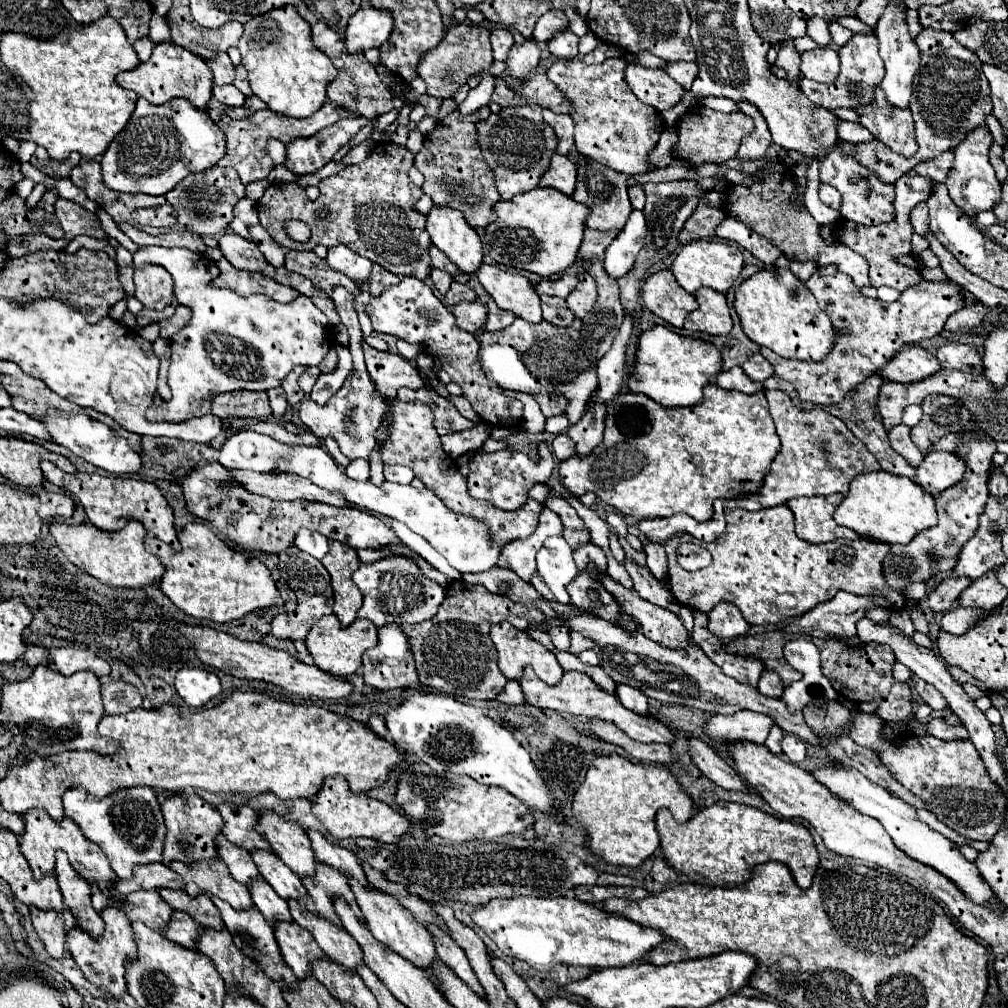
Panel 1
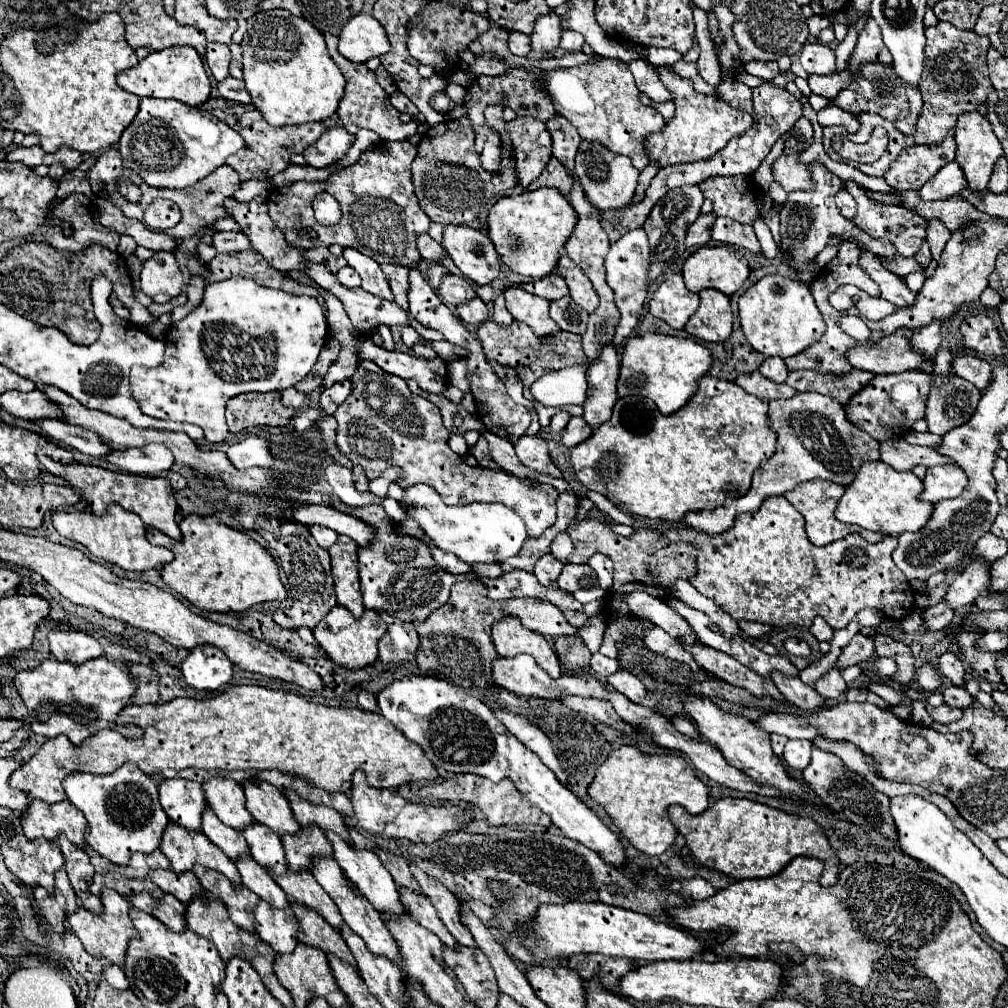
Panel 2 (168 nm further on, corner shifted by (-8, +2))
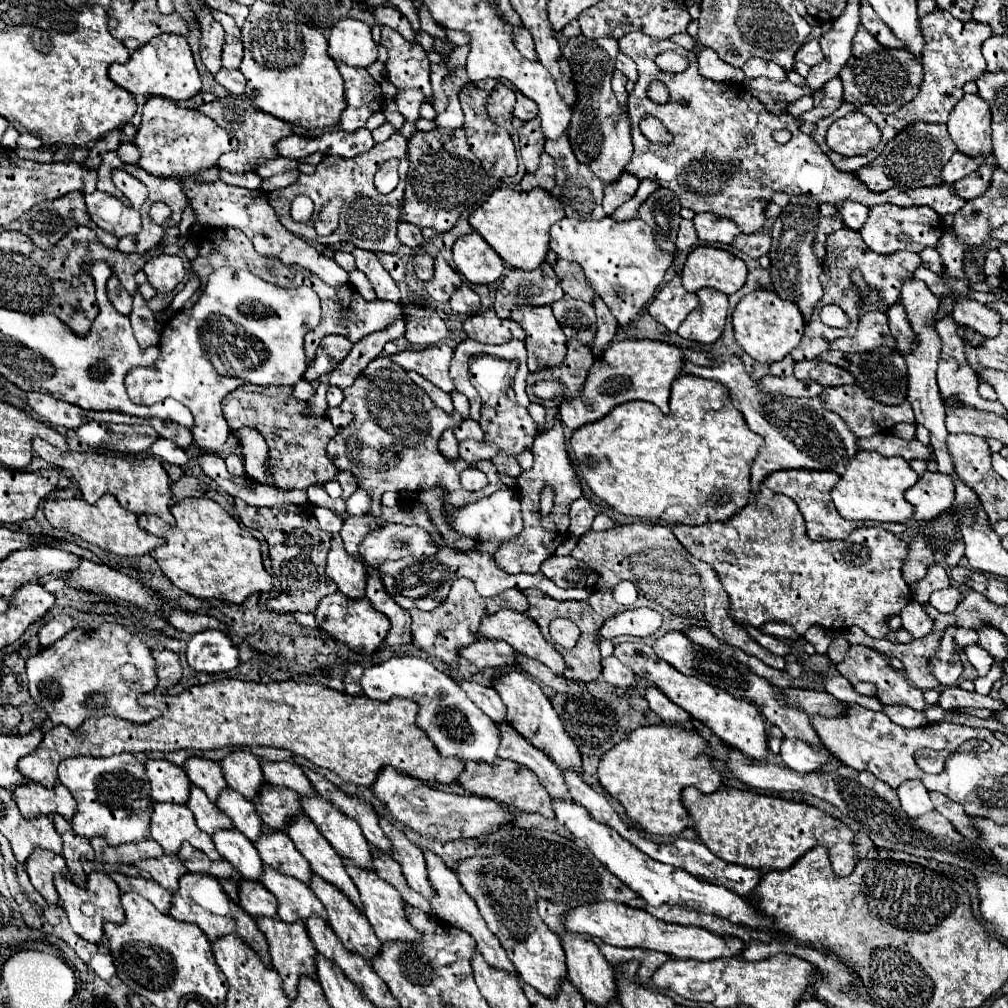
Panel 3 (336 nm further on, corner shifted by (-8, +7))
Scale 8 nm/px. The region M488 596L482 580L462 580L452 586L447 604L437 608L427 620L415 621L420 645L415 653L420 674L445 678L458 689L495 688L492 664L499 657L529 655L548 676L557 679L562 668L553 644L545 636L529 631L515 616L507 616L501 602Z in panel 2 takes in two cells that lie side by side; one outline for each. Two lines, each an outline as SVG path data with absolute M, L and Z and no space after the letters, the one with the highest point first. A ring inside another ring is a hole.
M462 580L452 586L447 604L437 608L427 620L415 621L420 645L415 653L420 674L433 674L445 678L458 689L495 688L492 664L499 659L493 640L492 628L507 616L501 602L488 596L488 588L482 580Z
M506 616L493 625L491 638L499 657L529 655L548 676L557 679L562 668L553 644L545 636L529 631L515 616Z

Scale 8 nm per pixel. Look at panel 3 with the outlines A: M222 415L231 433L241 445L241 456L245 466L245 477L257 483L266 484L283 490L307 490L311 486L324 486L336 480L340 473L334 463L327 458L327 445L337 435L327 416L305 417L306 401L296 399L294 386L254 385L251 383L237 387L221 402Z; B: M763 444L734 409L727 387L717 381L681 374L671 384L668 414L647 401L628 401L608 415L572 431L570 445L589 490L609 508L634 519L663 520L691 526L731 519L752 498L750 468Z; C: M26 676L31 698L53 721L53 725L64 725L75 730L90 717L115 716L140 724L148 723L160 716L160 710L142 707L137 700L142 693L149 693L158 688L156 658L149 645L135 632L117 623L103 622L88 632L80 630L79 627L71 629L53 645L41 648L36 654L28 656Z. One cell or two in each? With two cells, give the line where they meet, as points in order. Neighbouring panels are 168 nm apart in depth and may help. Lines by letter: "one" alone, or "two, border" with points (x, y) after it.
A: two, border (231, 429), (245, 425), (252, 426), (264, 439), (268, 450), (268, 481)
B: one
C: one

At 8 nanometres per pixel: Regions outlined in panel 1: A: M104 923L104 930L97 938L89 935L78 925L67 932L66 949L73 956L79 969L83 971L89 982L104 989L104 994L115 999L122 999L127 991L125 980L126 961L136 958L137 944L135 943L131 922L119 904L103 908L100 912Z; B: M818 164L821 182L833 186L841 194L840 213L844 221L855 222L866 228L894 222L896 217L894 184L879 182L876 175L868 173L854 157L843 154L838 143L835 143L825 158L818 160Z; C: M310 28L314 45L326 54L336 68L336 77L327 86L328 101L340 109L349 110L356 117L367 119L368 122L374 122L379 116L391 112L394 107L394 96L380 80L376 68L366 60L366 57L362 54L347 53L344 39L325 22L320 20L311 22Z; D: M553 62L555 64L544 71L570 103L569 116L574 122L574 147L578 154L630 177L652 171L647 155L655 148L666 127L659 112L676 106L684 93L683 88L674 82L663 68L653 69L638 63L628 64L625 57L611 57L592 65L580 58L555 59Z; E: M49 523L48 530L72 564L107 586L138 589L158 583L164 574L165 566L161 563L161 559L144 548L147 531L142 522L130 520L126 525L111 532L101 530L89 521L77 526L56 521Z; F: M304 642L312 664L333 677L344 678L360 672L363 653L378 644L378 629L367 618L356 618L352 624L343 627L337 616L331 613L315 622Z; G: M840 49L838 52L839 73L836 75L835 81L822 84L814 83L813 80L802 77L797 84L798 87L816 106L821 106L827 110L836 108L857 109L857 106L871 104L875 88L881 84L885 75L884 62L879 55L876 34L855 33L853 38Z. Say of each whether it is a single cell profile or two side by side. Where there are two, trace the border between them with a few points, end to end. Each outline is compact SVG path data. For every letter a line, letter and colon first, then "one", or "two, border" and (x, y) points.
A: one
B: one
C: one
D: two, border (628, 64), (624, 70), (625, 81), (628, 87), (641, 101), (652, 106), (658, 112)
E: one
F: one
G: one

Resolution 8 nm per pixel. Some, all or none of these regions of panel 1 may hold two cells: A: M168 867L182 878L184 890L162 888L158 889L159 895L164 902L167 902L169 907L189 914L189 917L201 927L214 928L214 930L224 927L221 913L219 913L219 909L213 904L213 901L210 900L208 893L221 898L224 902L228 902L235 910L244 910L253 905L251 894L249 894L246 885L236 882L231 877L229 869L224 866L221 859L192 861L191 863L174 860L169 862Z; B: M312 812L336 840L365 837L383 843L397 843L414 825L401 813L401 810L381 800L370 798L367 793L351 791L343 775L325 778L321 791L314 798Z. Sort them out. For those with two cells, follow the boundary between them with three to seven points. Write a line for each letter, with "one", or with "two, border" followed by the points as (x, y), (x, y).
A: two, border (183, 890), (191, 895), (201, 891), (207, 893)
B: one

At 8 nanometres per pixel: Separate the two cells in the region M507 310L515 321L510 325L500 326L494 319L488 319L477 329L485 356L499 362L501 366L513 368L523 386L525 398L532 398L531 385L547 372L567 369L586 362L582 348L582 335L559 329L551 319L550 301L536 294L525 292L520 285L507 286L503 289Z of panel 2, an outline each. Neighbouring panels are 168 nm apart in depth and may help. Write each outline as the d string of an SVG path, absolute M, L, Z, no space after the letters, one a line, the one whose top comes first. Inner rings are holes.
M520 285L507 286L502 295L515 321L529 325L537 336L550 336L559 331L559 326L551 319L549 300L525 292Z
M488 319L477 329L485 356L489 360L499 362L501 366L513 368L523 386L525 398L532 398L531 385L547 372L567 369L586 362L586 354L582 348L582 335L559 329L550 336L537 336L529 325L514 321L510 326L500 326L494 319Z

